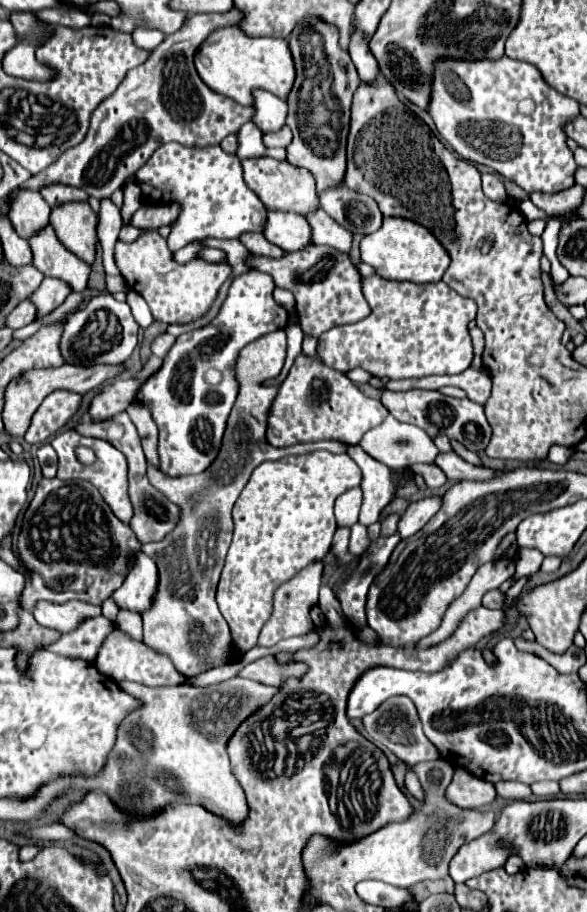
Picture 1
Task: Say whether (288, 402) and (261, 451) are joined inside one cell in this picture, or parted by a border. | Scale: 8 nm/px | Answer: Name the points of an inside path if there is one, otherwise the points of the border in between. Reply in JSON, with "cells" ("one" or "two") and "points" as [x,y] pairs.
{"cells":"two","points":[[279,387],[276,397],[274,397],[274,401],[272,401],[267,412],[266,439],[268,443],[274,447],[287,447],[298,443],[330,440]]}

